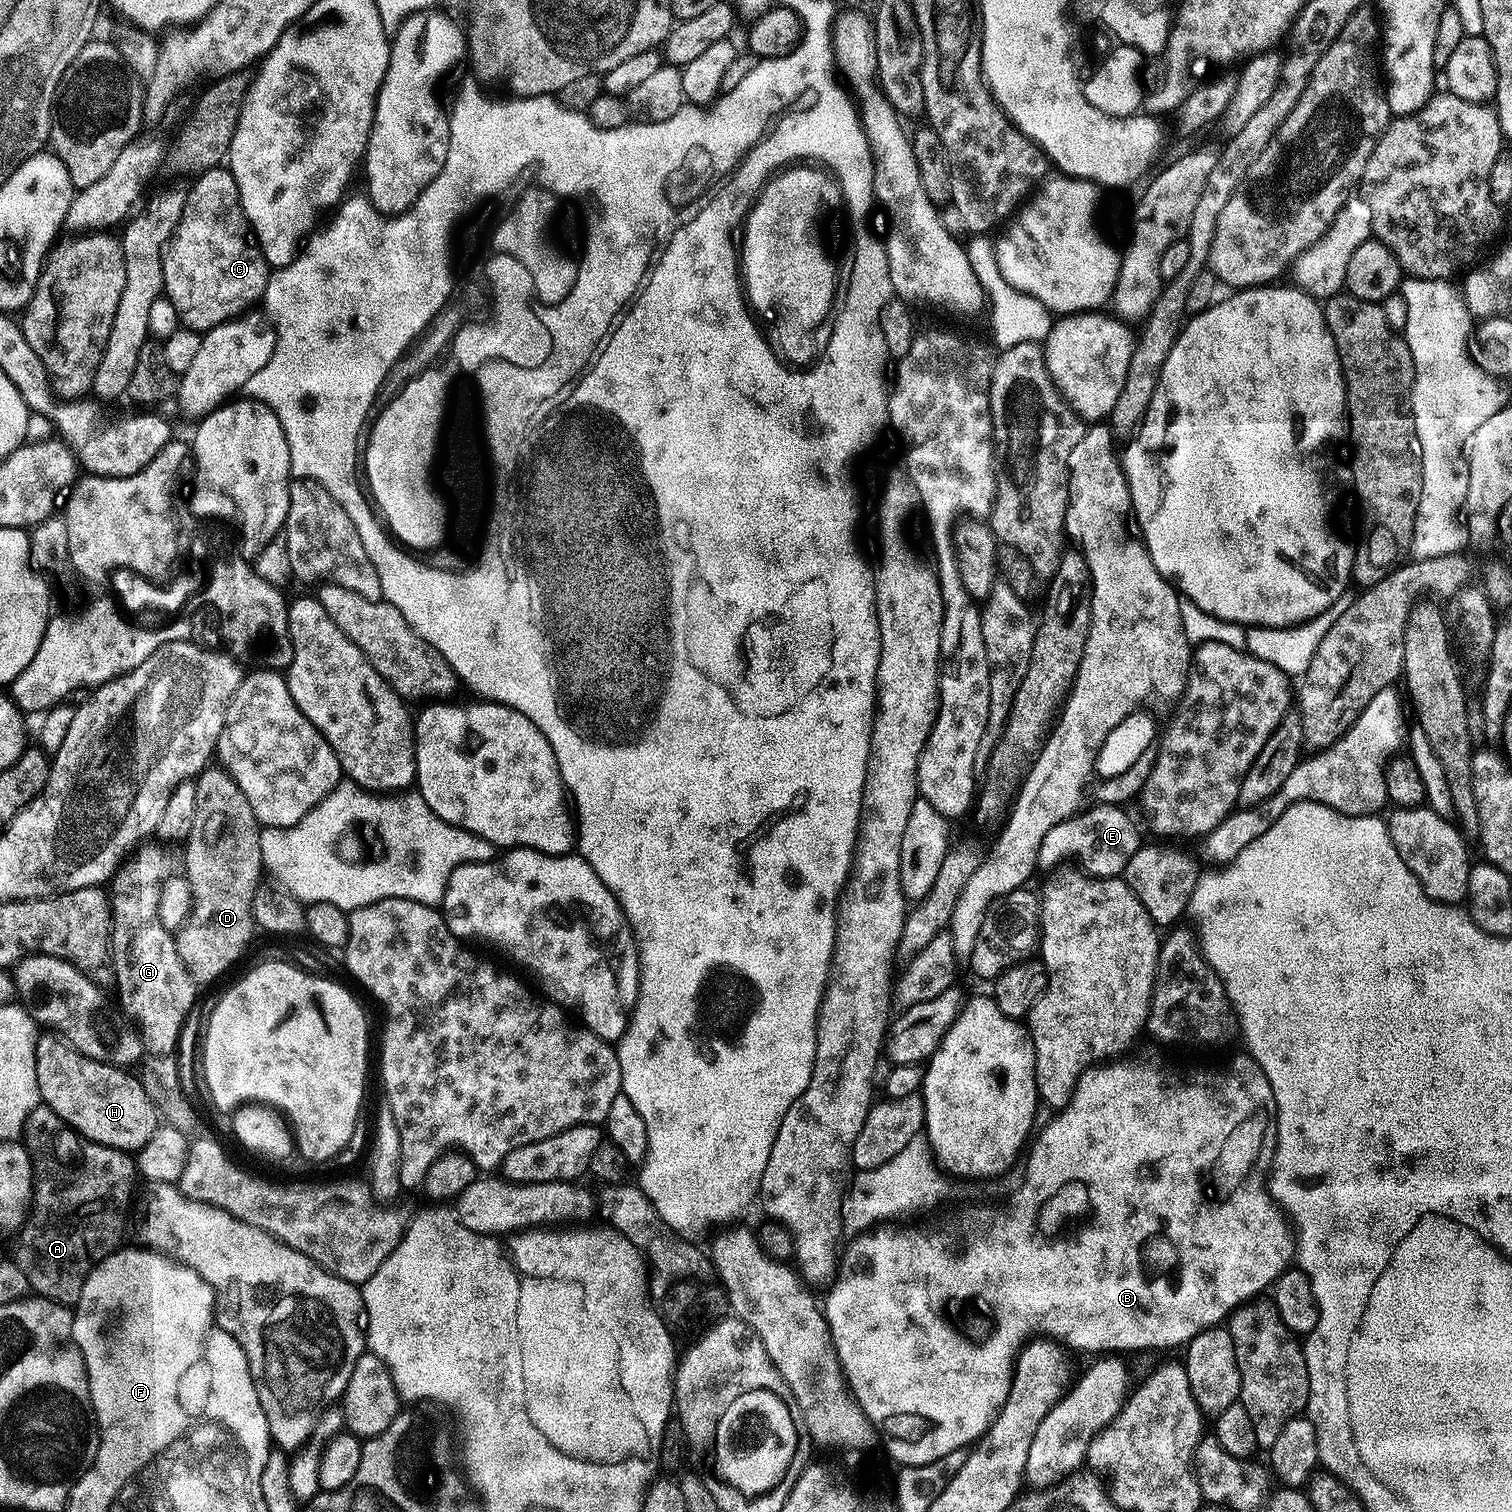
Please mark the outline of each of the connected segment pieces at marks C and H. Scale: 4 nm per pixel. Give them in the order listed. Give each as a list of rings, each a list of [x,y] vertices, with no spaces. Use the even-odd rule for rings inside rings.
[[[217,166],[200,173],[191,181],[192,189],[187,189],[184,198],[182,218],[178,222],[172,239],[164,250],[164,291],[180,315],[180,323],[195,332],[209,332],[214,326],[235,320],[237,316],[247,313],[252,303],[263,297],[270,269],[262,254],[260,245],[244,216],[240,205],[238,186],[227,167]]]
[[[56,1034],[37,1035],[34,1062],[41,1101],[47,1104],[50,1110],[54,1110],[54,1114],[58,1114],[58,1118],[66,1121],[74,1131],[102,1146],[117,1148],[129,1154],[139,1152],[142,1146],[146,1146],[146,1142],[150,1142],[154,1130],[158,1127],[158,1111],[150,1095],[146,1094],[142,1080],[135,1075],[132,1077],[128,1073],[131,1071],[90,1058]]]

